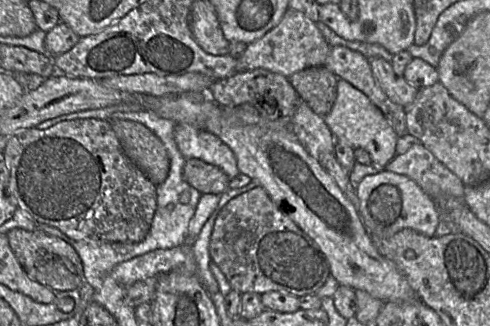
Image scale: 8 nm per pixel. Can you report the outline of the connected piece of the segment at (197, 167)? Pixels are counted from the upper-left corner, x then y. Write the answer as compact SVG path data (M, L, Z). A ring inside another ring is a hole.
M197 158L186 159L182 177L201 194L221 194L229 189L230 178L221 168Z

